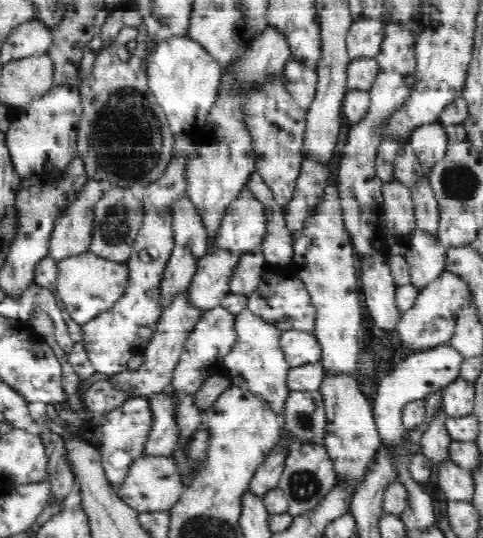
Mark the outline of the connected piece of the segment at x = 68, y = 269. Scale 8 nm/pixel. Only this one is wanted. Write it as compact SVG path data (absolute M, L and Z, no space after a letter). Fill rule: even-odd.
M89 251L58 261L58 267L55 289L60 296L63 309L80 325L85 325L86 322L113 308L123 296L129 278L127 263L110 261Z

